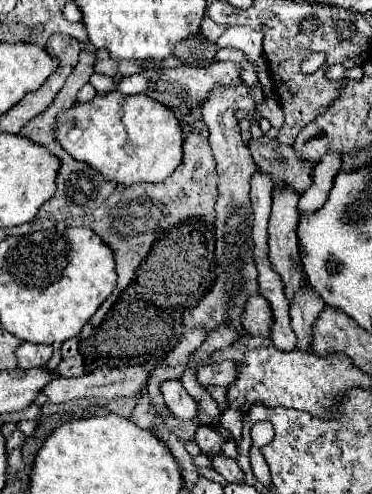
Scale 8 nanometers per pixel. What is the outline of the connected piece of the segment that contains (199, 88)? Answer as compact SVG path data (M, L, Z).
M215 62L207 68L191 68L191 66L179 66L179 68L163 68L163 70L143 70L135 76L125 76L117 82L117 92L123 96L133 94L149 94L151 98L159 100L165 106L177 108L177 110L191 110L195 104L205 102L207 94L215 84L239 84L239 68L233 62Z

